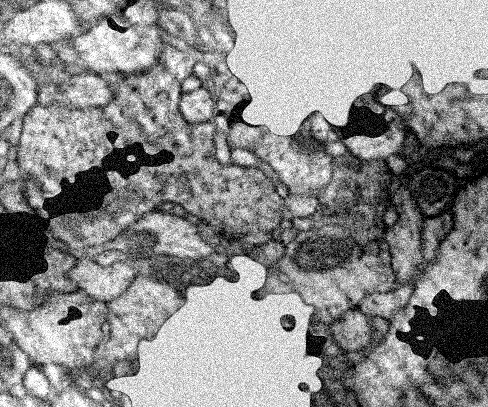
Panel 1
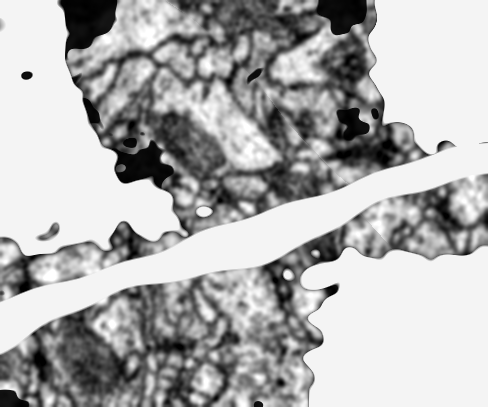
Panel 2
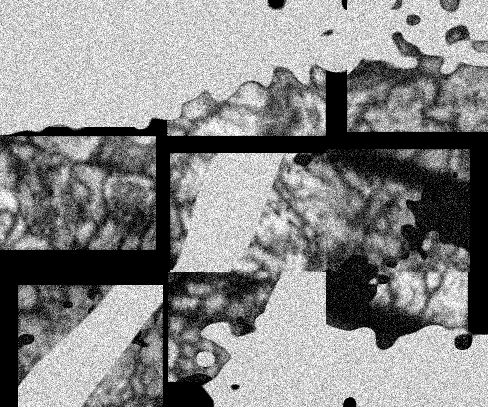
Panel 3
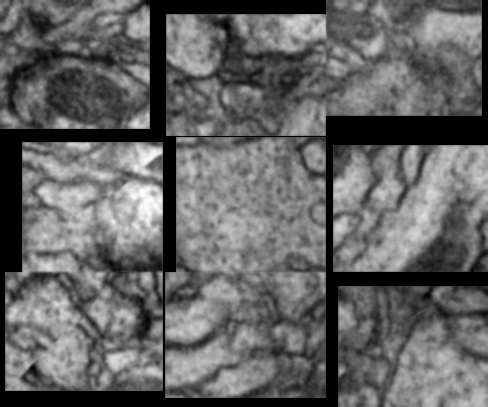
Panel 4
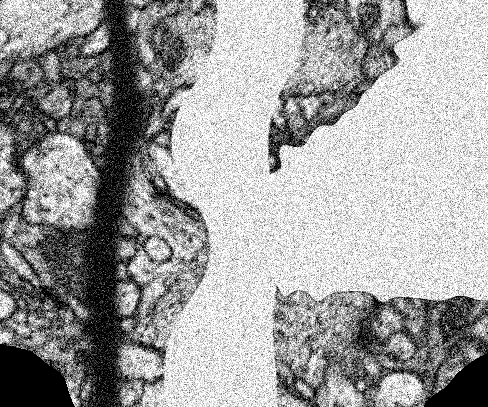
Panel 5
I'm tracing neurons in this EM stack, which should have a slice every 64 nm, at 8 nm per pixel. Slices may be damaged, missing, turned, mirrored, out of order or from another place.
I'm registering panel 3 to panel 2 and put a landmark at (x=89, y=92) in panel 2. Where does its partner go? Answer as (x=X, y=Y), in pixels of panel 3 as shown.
(x=129, y=240)

